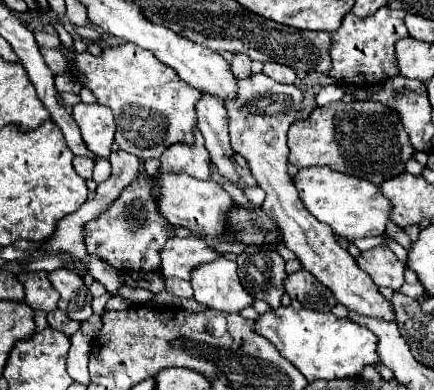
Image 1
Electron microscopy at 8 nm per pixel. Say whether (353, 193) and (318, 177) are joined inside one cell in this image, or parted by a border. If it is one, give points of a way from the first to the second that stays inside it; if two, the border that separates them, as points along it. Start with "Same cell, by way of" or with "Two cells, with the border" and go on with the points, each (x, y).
Same cell, by way of (330, 181)

